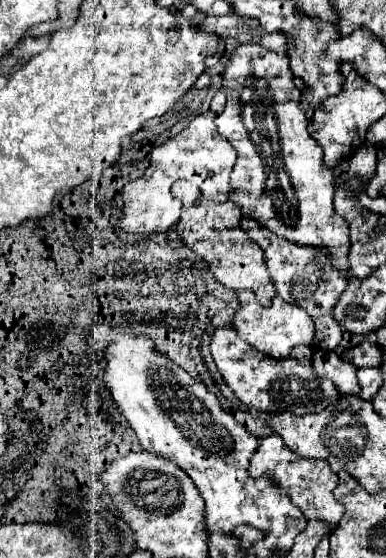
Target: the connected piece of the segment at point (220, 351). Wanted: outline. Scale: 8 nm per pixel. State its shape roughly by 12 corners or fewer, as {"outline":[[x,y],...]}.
{"outline":[[217,327],[211,357],[233,395],[267,413],[307,415],[341,395],[311,369]]}

